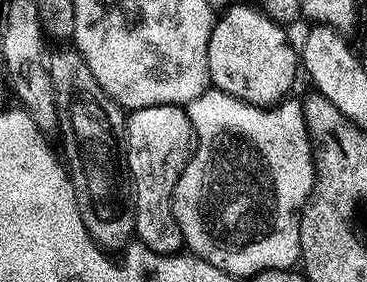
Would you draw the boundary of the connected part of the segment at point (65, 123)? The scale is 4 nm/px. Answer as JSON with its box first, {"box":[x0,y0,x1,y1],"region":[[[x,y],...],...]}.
{"box":[48,47,136,251],"region":[[[64,47],[61,53],[48,57],[50,79],[54,83],[54,95],[58,107],[60,128],[58,137],[64,140],[62,157],[66,162],[68,176],[72,179],[74,195],[78,203],[78,211],[82,215],[82,223],[92,240],[105,251],[123,251],[128,248],[136,232],[136,208],[132,194],[132,176],[128,162],[128,143],[126,140],[126,113],[121,106],[102,91],[98,79],[94,79],[94,71],[86,67],[86,59],[77,53],[75,48]]]}

